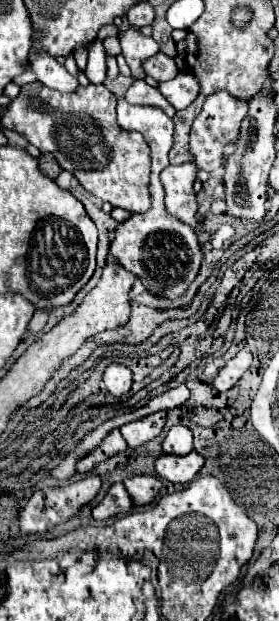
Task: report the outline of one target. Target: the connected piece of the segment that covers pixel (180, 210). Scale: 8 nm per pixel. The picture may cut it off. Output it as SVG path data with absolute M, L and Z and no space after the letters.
M193 162L187 164L169 164L161 172L161 182L165 188L165 206L167 212L179 218L181 222L193 226L195 230L201 230L201 224L197 222L197 200L193 194L193 182L195 182L197 166Z

